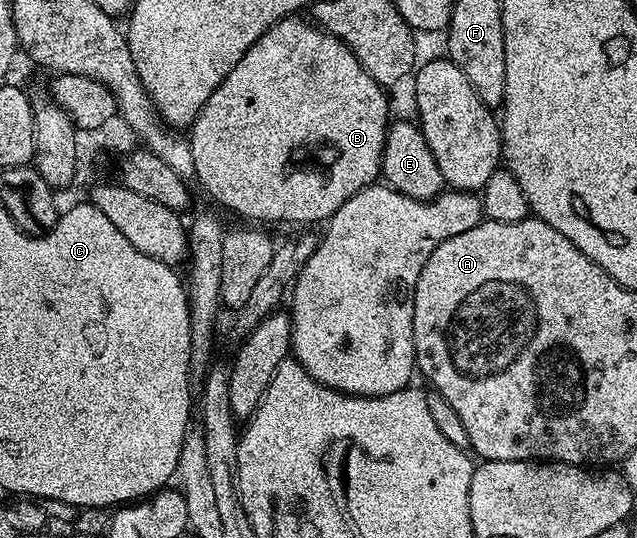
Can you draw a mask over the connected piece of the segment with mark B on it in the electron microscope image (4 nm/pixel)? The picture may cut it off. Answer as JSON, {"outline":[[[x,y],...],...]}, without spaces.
{"outline":[[[287,17],[272,25],[236,61],[236,69],[224,77],[224,81],[208,97],[204,109],[196,117],[193,127],[189,128],[188,138],[192,149],[192,165],[194,166],[194,179],[202,182],[202,187],[219,203],[222,207],[227,207],[230,211],[235,211],[238,215],[243,215],[246,219],[263,219],[266,223],[318,223],[328,221],[360,189],[370,186],[379,178],[382,169],[382,150],[386,140],[386,128],[392,122],[390,116],[390,103],[386,100],[387,92],[375,79],[370,76],[348,45],[340,41],[332,33],[322,30],[313,22],[298,19],[302,17]]]}

